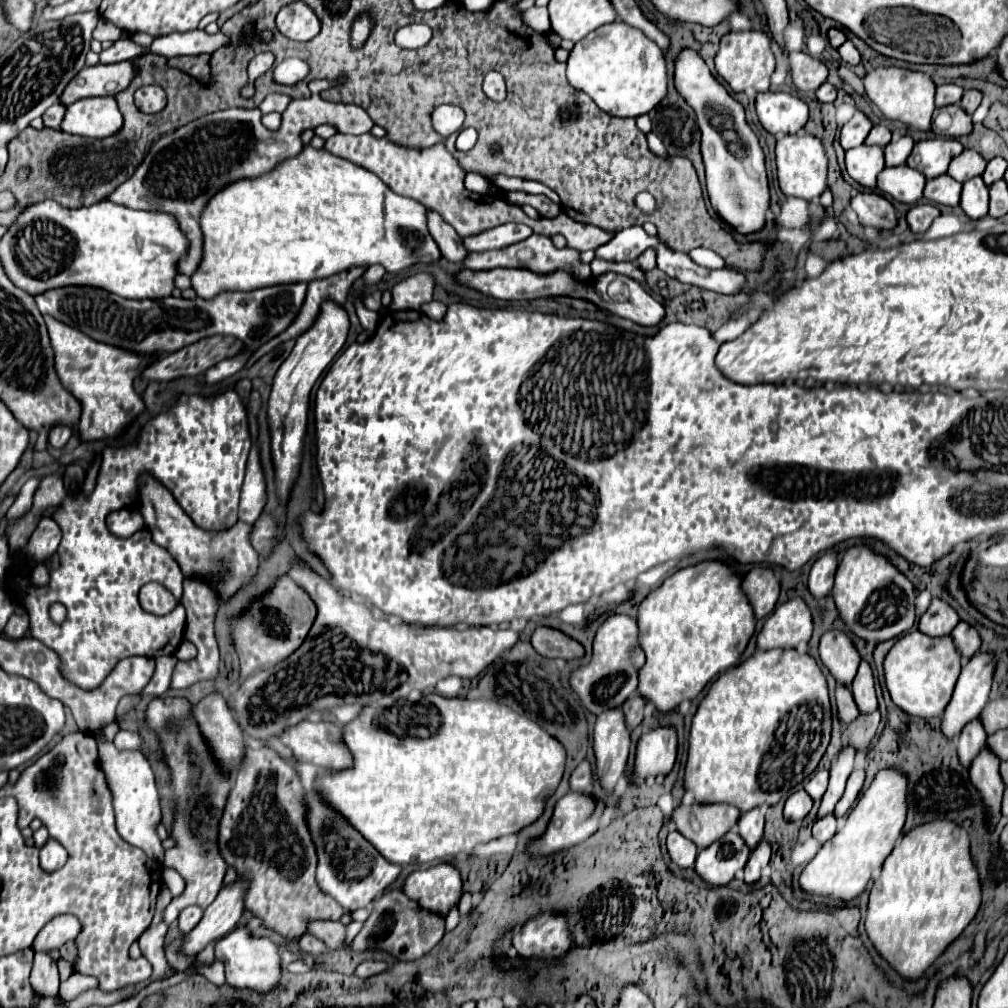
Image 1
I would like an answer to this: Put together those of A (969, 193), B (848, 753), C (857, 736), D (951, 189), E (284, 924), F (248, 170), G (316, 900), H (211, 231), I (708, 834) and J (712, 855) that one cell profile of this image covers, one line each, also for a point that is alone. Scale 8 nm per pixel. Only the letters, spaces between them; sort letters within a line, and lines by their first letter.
A
B
C
D
E G
F
H
I
J

